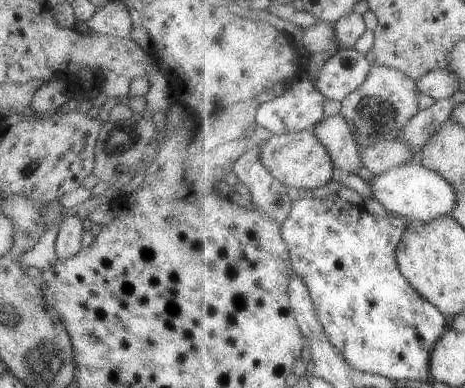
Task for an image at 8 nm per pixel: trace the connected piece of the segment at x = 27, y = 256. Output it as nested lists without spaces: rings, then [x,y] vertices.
[[[60,218],[55,220],[53,225],[46,229],[46,232],[40,236],[34,246],[20,255],[18,262],[23,267],[34,267],[39,271],[50,270],[52,262],[57,259],[55,255],[54,242],[58,232],[58,223]]]

